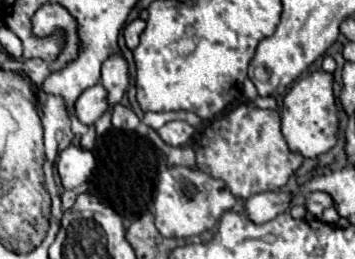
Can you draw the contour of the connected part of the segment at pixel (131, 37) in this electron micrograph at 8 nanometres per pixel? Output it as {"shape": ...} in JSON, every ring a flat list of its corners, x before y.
{"shape":[[141,18,133,20,131,24,127,24,123,36,125,36,125,42,127,42,127,48,129,48,129,50,133,50,133,48,139,44,139,34,143,32,143,28,145,28,145,22,143,22]]}

